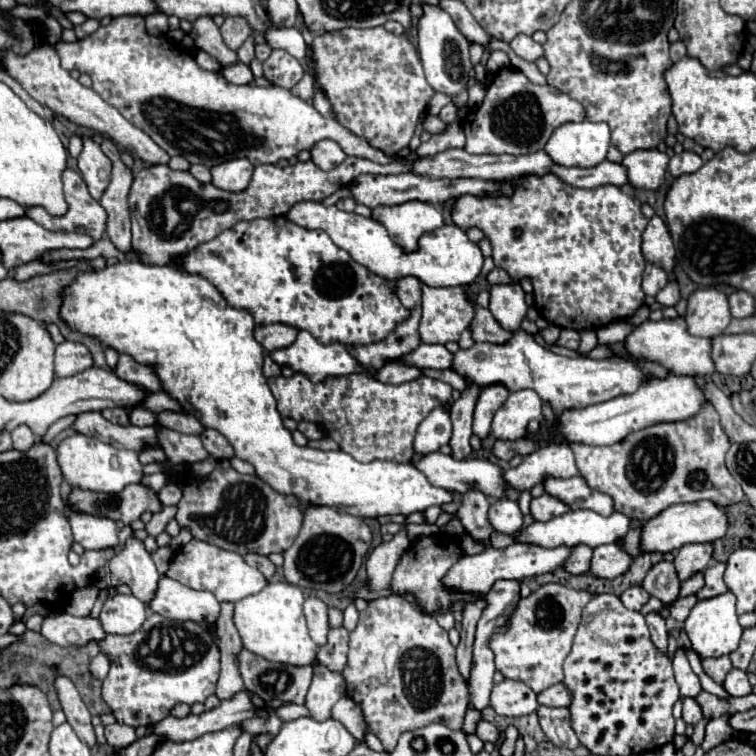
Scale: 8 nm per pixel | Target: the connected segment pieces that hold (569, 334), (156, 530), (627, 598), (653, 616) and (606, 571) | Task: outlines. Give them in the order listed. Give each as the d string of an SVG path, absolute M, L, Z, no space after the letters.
M562 330L560 338L554 342L556 346L564 346L564 348L578 348L580 346L580 334L576 330Z
M166 506L162 512L158 512L158 514L152 516L152 520L146 524L146 532L148 532L150 536L158 536L160 532L164 532L166 524L168 524L174 516L176 516L176 506Z
M630 586L628 590L622 592L620 600L622 600L622 604L624 604L626 608L638 612L638 610L650 600L650 594L648 594L642 586Z
M650 612L646 616L646 622L648 622L648 628L650 628L650 634L652 634L652 642L654 646L666 654L668 652L668 628L666 628L666 622L660 618L658 612Z
M612 542L612 544L594 548L592 562L590 562L590 574L596 578L616 578L624 574L630 564L632 564L632 558L628 556L628 552L616 542Z

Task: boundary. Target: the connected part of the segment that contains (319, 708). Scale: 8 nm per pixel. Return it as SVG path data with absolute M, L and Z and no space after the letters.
M314 666L314 678L306 694L306 708L310 718L322 722L330 718L332 706L346 694L346 684L340 672L332 672L326 666Z

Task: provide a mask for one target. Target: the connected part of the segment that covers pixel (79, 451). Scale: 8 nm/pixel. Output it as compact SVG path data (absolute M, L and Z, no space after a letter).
M72 434L64 438L58 448L58 466L62 470L64 480L70 488L82 488L92 492L104 492L104 494L118 494L124 486L132 482L142 480L142 464L138 460L138 454L134 450L120 450L110 444L104 444L96 438L88 438L84 434Z

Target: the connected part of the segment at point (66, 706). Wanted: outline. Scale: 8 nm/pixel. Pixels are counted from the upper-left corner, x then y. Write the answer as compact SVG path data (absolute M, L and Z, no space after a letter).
M58 676L56 678L56 690L58 690L62 710L64 710L66 718L68 718L68 724L74 728L78 738L92 748L96 744L94 726L90 724L90 712L88 712L86 704L82 702L76 686L72 684L70 678Z

